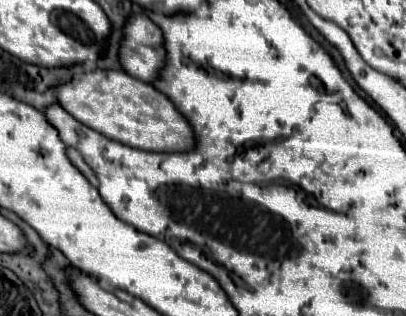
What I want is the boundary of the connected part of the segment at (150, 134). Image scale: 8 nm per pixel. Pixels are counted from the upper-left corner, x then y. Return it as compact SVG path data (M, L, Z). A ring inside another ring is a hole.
M91 71L57 87L57 97L83 125L109 139L153 153L185 153L195 149L195 135L187 119L177 111L167 95L149 83L141 83L125 71Z

